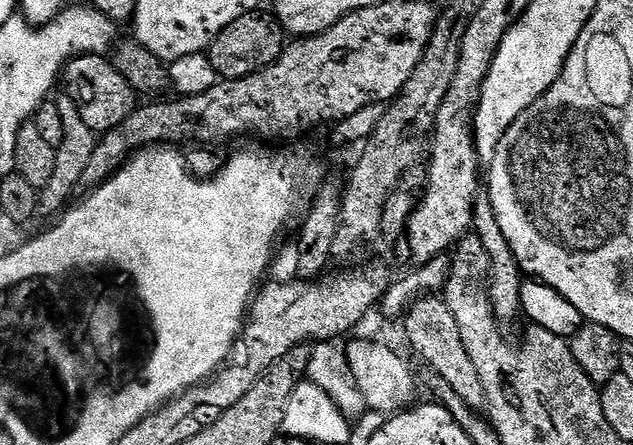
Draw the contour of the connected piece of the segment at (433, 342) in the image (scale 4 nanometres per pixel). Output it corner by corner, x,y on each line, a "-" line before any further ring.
425,295
408,307
402,318
404,333
408,336
408,345
421,357
423,364
432,369
454,387
455,394
466,403
466,407
475,411
487,410
488,400
482,382
478,380
478,370
462,344
462,334
458,332
458,323
450,315
443,296

